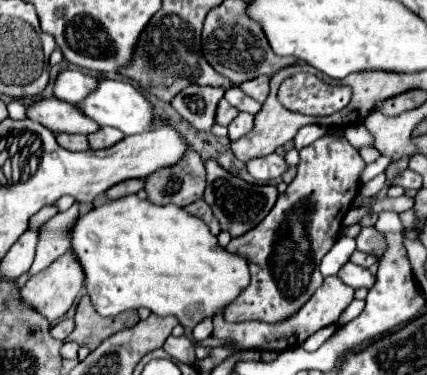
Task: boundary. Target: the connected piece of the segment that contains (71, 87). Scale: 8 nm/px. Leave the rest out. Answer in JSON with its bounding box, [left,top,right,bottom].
[54,69,98,105]

